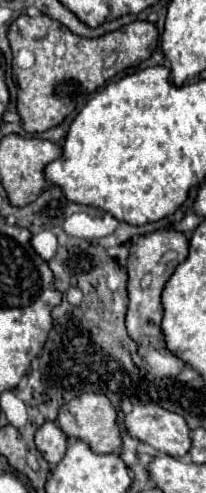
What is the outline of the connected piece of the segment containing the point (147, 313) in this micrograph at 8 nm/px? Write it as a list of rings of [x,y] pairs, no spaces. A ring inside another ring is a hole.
[[[156,230],[152,234],[140,236],[136,244],[130,246],[130,254],[126,260],[128,272],[128,310],[126,310],[126,328],[130,338],[138,346],[138,356],[144,360],[146,368],[156,376],[178,376],[186,366],[180,358],[176,358],[164,344],[164,336],[160,330],[162,320],[162,288],[172,276],[174,268],[188,258],[188,240],[182,232],[176,230]]]

